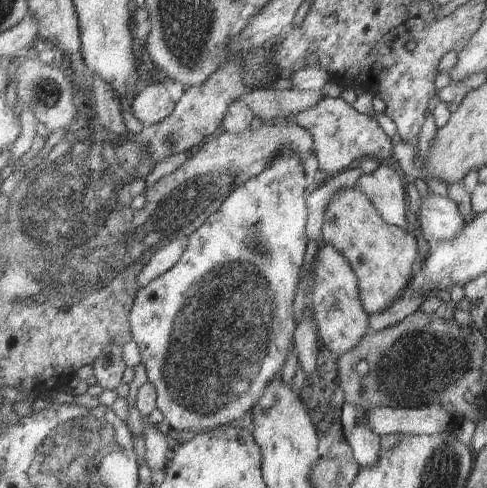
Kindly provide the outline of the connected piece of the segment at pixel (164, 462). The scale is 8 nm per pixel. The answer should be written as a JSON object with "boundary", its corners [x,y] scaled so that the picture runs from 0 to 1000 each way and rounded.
{"boundary":[[[310,865],[294,869],[294,898],[298,902],[298,945],[308,961],[341,959],[351,943],[357,912],[347,895],[318,877]]]}

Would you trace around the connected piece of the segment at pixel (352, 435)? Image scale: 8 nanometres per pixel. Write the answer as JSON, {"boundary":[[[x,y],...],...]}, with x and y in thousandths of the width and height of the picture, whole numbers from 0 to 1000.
{"boundary":[[[737,844],[725,881],[717,887],[715,906],[725,916],[729,939],[741,957],[772,953],[778,943],[782,898],[752,867],[754,844]]]}

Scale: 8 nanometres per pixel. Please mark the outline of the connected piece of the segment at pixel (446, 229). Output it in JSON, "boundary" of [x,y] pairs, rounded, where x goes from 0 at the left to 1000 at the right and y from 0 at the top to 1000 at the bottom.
{"boundary":[[[897,395],[860,400],[862,428],[856,453],[871,488],[887,502],[928,492],[957,467],[957,451],[943,434],[943,420],[922,402]]]}

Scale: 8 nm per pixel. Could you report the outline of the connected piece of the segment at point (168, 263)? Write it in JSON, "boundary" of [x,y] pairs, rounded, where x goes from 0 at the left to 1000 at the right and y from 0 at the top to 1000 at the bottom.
{"boundary":[[[370,488],[349,494],[339,508],[324,512],[310,537],[294,549],[292,559],[285,564],[287,594],[310,582],[320,570],[347,557],[372,533],[386,500],[386,488]]]}

